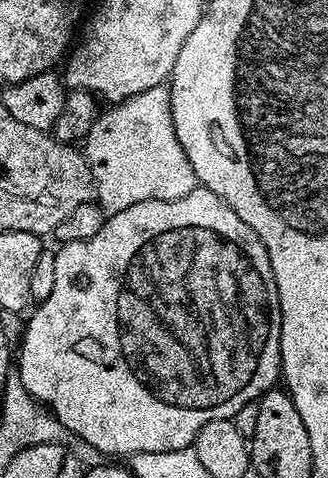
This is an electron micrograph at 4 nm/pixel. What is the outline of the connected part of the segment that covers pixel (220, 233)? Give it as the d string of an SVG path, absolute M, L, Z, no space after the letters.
M196 185L195 190L189 192L189 196L181 196L181 200L141 200L141 204L133 204L133 208L110 215L97 236L64 242L54 253L56 275L53 292L49 292L49 298L30 311L31 319L26 319L17 342L17 373L23 387L38 402L61 420L69 432L93 444L100 455L130 456L139 452L173 452L177 448L185 448L194 443L195 433L209 424L209 420L232 419L241 408L262 398L280 381L281 308L273 268L257 232L253 232L253 228L249 228L249 224L245 224L245 220L241 220L225 200L221 200L221 196Z

